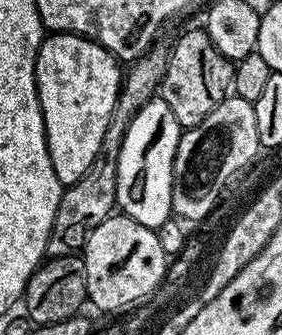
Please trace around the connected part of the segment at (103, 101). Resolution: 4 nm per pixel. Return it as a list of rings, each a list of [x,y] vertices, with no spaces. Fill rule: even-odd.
[[[52,33],[50,36],[44,37],[43,43],[39,46],[39,54],[35,57],[35,83],[37,84],[37,92],[39,93],[39,103],[41,104],[41,112],[43,113],[45,132],[47,133],[49,156],[53,160],[53,172],[57,172],[57,180],[66,188],[72,186],[77,180],[81,180],[81,176],[85,176],[89,164],[93,164],[93,160],[101,148],[101,140],[105,140],[105,128],[109,124],[112,112],[115,110],[117,96],[121,92],[121,63],[104,46],[96,42],[94,38],[83,38],[80,34]]]

